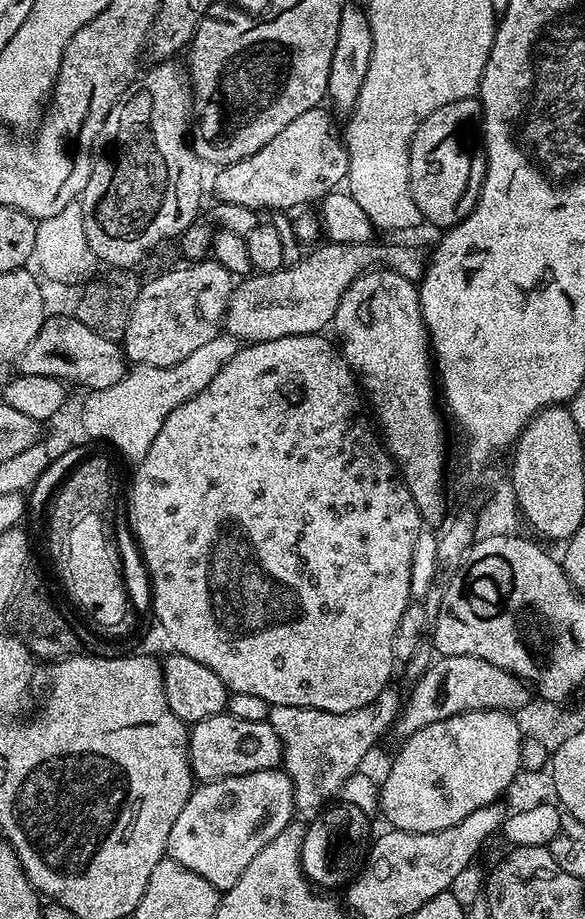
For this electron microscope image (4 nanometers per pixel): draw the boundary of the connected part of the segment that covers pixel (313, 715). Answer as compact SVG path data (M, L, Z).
M389 686L366 706L358 710L350 710L346 714L330 714L326 710L314 710L306 706L271 705L266 723L278 734L284 747L283 771L287 772L294 786L294 802L297 813L310 812L316 814L324 808L339 793L343 783L361 767L360 763L368 756L368 751L375 746L383 734L384 728L391 729L396 723L396 717L402 711L402 696Z

